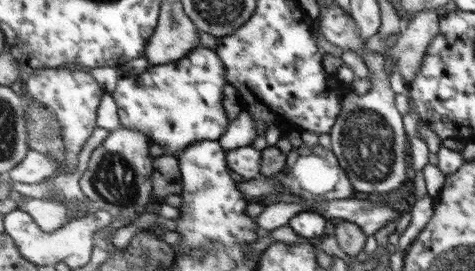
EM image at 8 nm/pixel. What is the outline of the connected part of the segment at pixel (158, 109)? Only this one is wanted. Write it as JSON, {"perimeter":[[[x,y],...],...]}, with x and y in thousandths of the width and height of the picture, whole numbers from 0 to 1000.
{"perimeter":[[[427,170],[406,173],[398,196],[377,221],[347,236],[314,240],[303,266],[288,277],[259,277],[246,299],[234,354],[242,365],[251,443],[263,472],[297,480],[347,546],[347,572],[373,576],[394,539],[408,535],[423,517],[453,517],[474,491],[478,435],[465,391],[469,362],[469,229],[453,185]]]}

